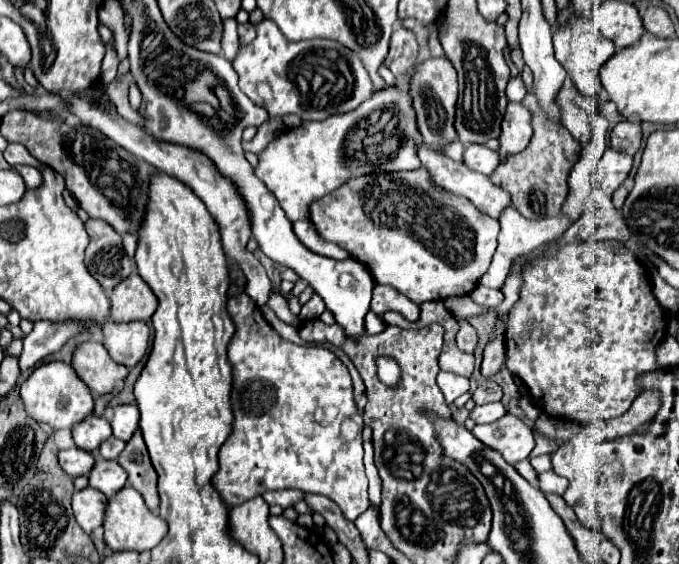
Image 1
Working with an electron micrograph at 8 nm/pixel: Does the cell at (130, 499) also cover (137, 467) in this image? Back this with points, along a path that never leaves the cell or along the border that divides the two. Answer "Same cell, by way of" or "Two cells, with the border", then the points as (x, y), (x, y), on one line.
Two cells, with the border (127, 485), (130, 485), (142, 495), (146, 506), (152, 512), (158, 512)

